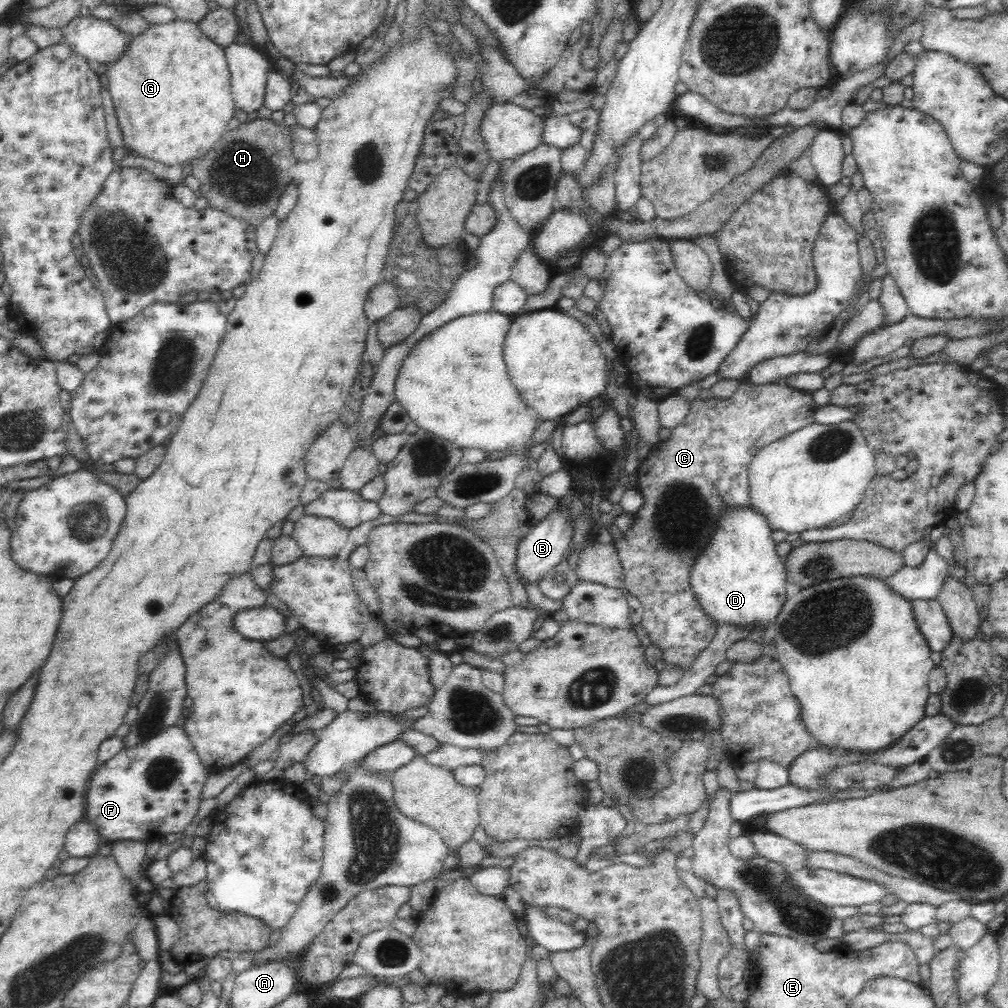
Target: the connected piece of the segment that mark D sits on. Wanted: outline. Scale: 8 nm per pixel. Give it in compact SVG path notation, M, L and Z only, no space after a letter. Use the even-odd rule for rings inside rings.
M749 506L728 508L710 536L708 548L690 570L691 588L704 614L717 626L768 628L788 598L787 572L776 552L768 521Z

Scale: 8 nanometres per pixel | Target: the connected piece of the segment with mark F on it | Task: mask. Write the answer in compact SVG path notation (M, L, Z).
M170 726L136 749L122 750L96 768L89 779L85 820L110 841L161 841L165 835L182 833L196 820L202 804L202 790L211 774L201 763L184 726Z

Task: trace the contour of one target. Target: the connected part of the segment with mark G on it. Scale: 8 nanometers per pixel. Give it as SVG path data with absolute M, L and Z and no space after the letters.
M176 19L172 20L172 22L166 22L166 24L151 24L144 34L134 37L128 50L117 61L109 64L106 75L107 86L109 87L111 101L115 108L118 128L121 130L124 146L132 154L140 156L140 158L148 158L148 160L160 162L164 166L183 165L186 162L190 163L194 158L206 157L206 154L222 138L222 134L228 130L228 121L235 116L235 102L231 93L231 80L223 47L218 46L212 39L206 38L195 22Z

